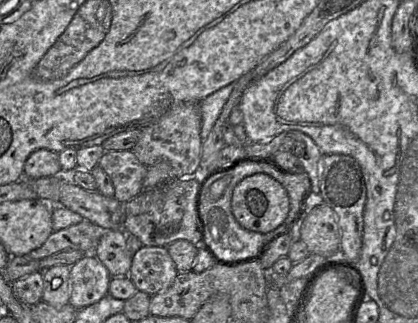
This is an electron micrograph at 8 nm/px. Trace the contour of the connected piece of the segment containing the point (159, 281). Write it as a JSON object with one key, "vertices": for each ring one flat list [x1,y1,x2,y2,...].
{"vertices":[[142,246,133,255,128,277,138,291,153,296,166,290,177,274,165,247]]}

